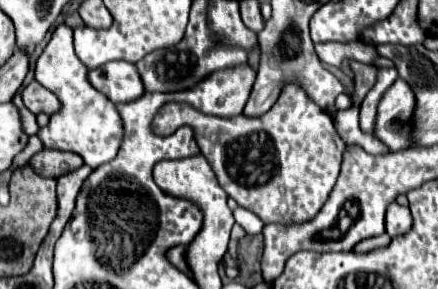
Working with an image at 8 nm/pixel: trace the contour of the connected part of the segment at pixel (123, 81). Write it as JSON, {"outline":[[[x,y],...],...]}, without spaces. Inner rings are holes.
{"outline":[[[108,62],[104,68],[90,70],[88,80],[114,104],[138,100],[146,92],[136,66],[128,62]]]}

